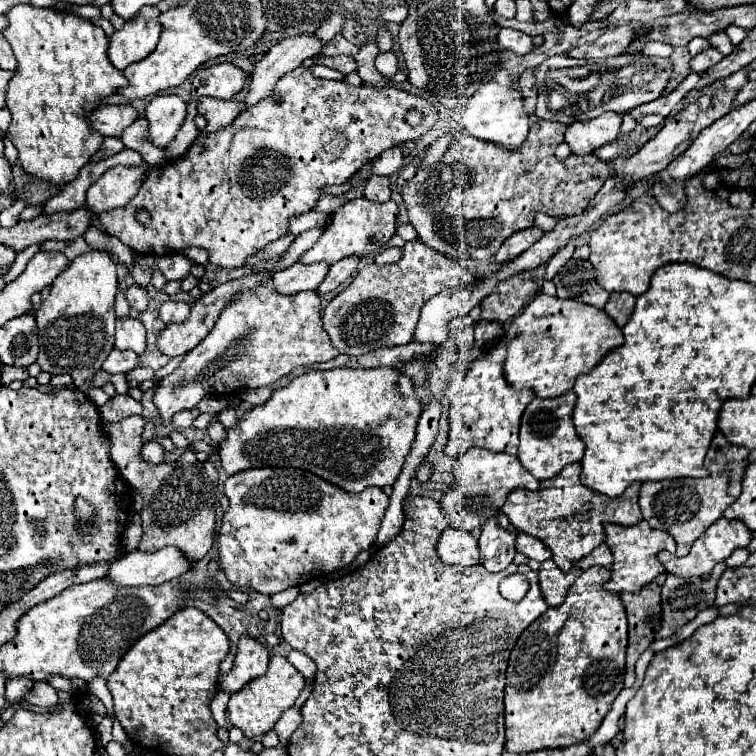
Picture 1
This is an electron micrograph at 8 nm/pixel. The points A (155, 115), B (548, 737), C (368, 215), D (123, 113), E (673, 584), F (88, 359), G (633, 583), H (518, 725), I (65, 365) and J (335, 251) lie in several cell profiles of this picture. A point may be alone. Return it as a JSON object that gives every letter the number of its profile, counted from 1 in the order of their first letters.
{"A":1,"B":2,"C":3,"D":4,"E":5,"F":6,"G":7,"H":2,"I":6,"J":3}

